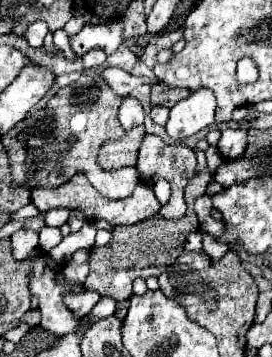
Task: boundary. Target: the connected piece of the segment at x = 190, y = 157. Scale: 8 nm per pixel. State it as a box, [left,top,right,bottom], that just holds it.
[136,135,196,221]

